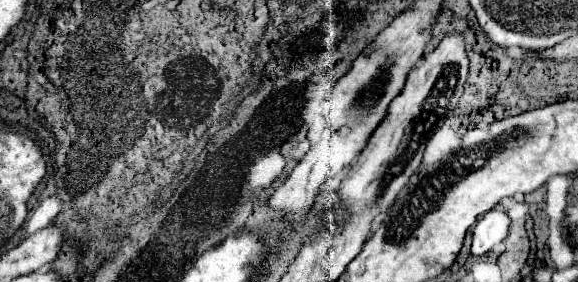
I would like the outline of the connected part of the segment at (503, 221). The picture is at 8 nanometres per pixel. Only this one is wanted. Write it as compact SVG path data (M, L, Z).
M493 209L489 213L485 213L475 229L473 229L473 243L471 243L471 255L485 255L487 251L491 251L497 243L501 243L507 237L507 227L509 227L509 217L499 211Z

